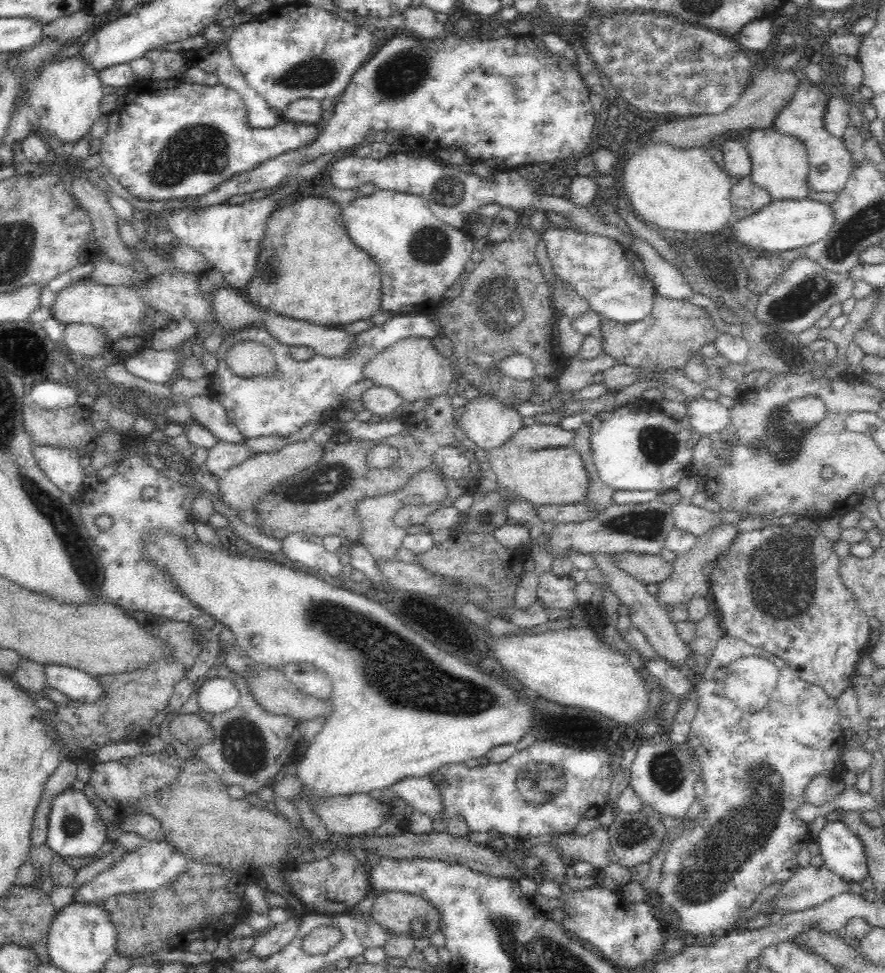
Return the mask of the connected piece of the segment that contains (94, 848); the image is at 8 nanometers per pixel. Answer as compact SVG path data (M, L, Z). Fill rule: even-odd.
M74 788L62 790L52 800L50 810L48 810L46 846L50 846L50 850L62 858L68 858L68 856L80 856L82 858L82 856L94 856L104 842L108 842L106 826L102 824L96 810L90 806L88 798L84 796L84 790L74 790Z

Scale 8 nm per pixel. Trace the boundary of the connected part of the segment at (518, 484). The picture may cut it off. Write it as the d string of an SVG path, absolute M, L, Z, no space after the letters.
M534 424L530 428L522 428L522 432L518 432L504 448L488 454L488 462L492 466L490 474L502 490L528 500L534 506L584 504L590 496L592 482L582 456L572 448L574 442L576 432L562 430L560 426Z

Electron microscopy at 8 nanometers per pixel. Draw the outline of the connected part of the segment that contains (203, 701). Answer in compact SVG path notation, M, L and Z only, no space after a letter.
M228 678L204 680L204 684L200 684L200 686L202 686L198 692L200 708L210 714L224 714L224 712L236 708L240 702L240 696L242 696Z

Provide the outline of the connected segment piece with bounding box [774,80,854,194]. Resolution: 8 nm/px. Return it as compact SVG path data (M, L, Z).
M802 80L798 84L792 100L780 110L780 114L774 120L774 128L782 134L794 136L804 142L806 152L808 152L808 166L810 166L810 176L808 176L808 186L812 192L836 192L840 194L846 186L846 182L852 180L854 172L854 156L848 152L844 146L842 138L834 138L824 130L824 114L828 106L828 90L824 86L816 86L808 80Z

